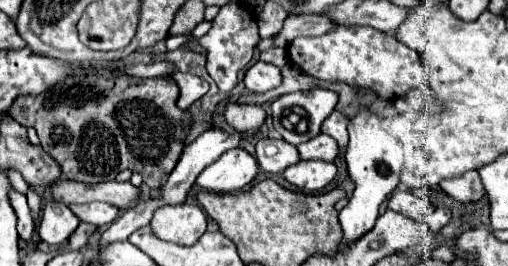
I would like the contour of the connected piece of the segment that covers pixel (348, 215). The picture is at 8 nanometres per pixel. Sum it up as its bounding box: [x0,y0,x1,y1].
[338,109,404,247]

